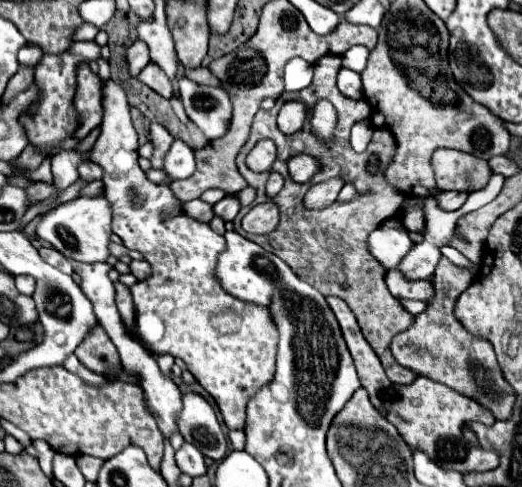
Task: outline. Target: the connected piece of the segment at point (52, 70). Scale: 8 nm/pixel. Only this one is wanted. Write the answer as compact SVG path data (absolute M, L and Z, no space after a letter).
M74 42L66 52L62 54L44 54L42 62L38 64L34 72L34 82L40 86L42 96L36 106L32 106L32 114L24 118L24 128L28 128L28 138L32 138L34 146L40 146L42 150L50 150L56 144L60 144L64 138L72 136L72 130L76 130L76 112L72 106L74 90L76 90L76 70L78 62L92 62L100 58L100 46L96 42Z

